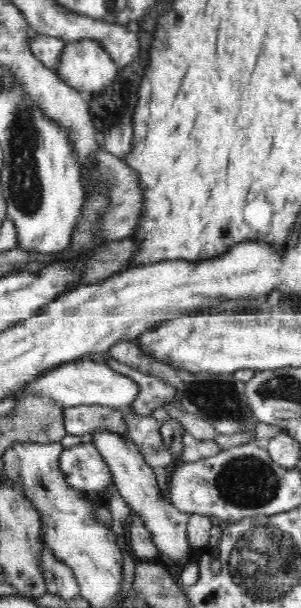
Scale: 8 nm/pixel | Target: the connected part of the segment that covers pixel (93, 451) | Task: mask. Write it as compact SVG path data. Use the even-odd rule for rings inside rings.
M81 442L69 448L64 448L61 455L61 470L71 487L89 493L98 499L104 499L108 495L109 487L114 484L113 474L109 470L107 462L103 460L101 452L93 443Z

